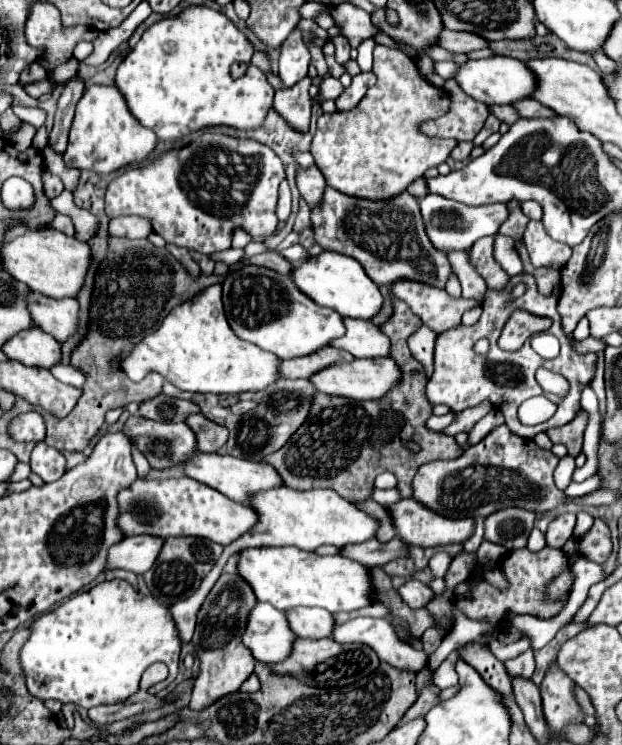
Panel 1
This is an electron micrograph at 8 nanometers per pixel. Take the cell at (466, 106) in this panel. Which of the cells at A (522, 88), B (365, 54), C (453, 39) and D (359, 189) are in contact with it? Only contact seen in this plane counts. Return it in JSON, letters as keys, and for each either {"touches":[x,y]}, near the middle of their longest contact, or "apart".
{"A":{"touches":[468,93]},"B":"apart","C":"apart","D":{"touches":[439,117]}}

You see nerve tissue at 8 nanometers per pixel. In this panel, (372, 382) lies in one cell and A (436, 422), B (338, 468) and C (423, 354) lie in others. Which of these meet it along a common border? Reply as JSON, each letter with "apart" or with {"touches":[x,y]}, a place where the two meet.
{"A":"apart","B":{"touches":[370,399]},"C":"apart"}

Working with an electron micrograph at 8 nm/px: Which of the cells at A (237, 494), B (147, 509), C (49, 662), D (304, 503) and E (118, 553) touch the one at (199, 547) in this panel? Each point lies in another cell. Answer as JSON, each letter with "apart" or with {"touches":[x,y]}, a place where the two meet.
{"A":"apart","B":{"touches":[197,536]},"C":{"touches":[157,600]},"D":{"touches":[215,563]},"E":{"touches":[156,558]}}

